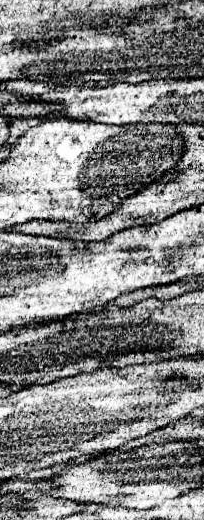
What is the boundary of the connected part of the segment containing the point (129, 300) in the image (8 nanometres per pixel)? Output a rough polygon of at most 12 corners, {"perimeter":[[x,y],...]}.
{"perimeter":[[144,290],[122,294],[118,306],[134,306],[144,300]]}

